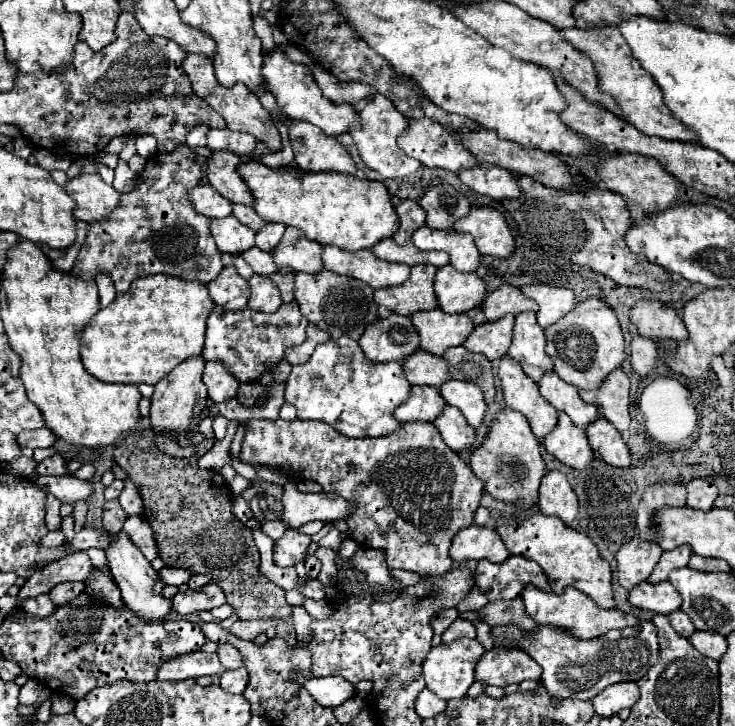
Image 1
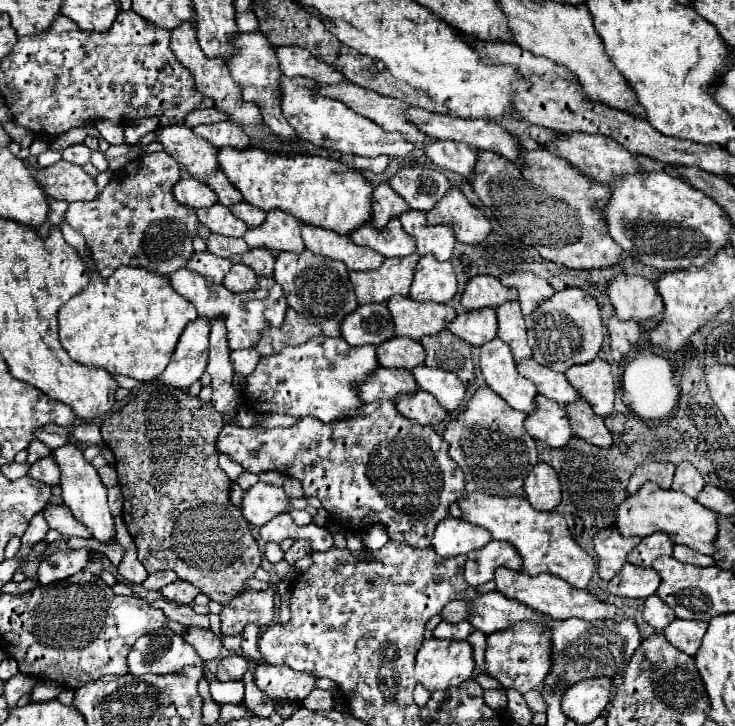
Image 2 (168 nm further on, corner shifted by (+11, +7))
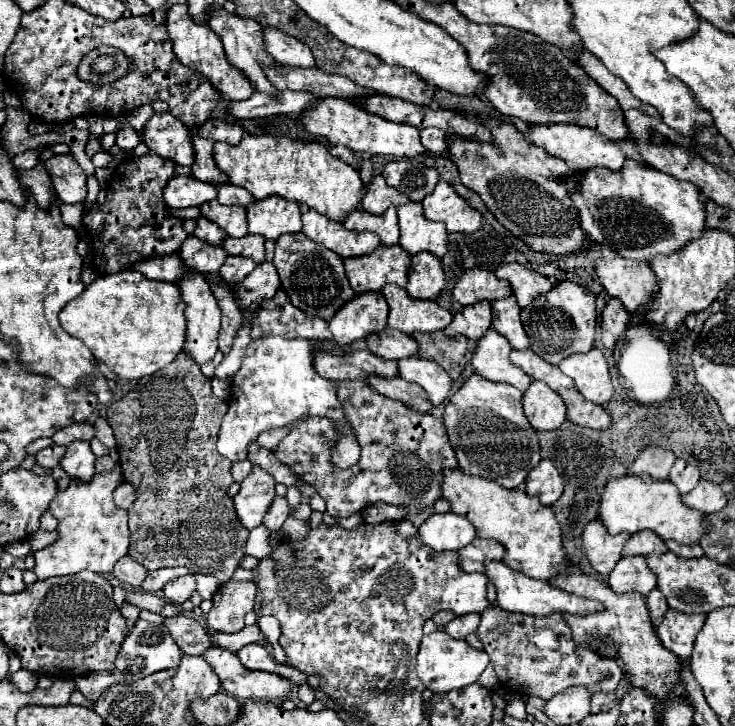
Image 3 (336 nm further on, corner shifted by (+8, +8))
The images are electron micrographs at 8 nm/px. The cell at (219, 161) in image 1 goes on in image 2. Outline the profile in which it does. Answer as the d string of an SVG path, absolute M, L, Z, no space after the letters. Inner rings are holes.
M164 125L156 127L154 135L162 149L186 167L192 177L206 181L206 177L218 169L218 149L208 145L208 141L200 141L190 127Z

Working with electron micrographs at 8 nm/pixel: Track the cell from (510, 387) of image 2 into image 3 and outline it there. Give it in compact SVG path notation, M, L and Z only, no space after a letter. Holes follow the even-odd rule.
M489 330L479 342L477 350L473 354L473 368L477 374L491 382L507 382L521 392L525 392L531 384L531 378L519 370L515 364L511 364L509 354L511 354L511 344L507 342L505 336L499 336L495 330Z

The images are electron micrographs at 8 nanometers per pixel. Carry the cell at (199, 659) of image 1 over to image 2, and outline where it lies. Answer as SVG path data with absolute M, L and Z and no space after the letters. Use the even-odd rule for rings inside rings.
M158 629L142 635L128 655L130 675L166 675L184 669L184 665L204 667L204 661L200 661L196 651L170 629Z

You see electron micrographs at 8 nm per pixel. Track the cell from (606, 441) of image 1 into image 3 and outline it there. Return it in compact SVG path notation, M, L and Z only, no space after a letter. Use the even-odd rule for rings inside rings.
M563 388L559 390L559 396L567 404L567 420L593 430L607 430L611 426L611 416L605 412L605 408L585 400L575 388Z

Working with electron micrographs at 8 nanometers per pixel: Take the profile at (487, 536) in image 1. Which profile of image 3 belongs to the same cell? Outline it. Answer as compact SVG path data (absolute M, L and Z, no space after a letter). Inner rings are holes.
M453 512L433 514L419 528L419 538L423 544L437 552L445 550L461 550L477 538L473 524Z

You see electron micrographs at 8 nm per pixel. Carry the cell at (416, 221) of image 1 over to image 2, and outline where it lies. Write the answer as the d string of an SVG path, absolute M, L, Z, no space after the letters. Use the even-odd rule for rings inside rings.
M380 183L374 191L372 191L372 217L370 223L378 229L382 229L392 217L398 217L400 213L408 211L408 203L388 185L388 183Z

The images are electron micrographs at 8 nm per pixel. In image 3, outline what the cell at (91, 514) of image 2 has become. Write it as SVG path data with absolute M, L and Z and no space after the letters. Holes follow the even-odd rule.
M77 440L67 446L67 452L61 460L61 468L75 482L87 482L95 476L95 456L89 448L89 442Z

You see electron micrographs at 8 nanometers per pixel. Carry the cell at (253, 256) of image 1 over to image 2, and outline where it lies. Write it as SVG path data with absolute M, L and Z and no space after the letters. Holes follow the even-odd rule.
M210 233L204 239L204 243L206 243L210 253L216 253L220 257L230 257L234 253L246 253L248 251L248 245L244 239L230 239L230 237L224 237L218 233Z

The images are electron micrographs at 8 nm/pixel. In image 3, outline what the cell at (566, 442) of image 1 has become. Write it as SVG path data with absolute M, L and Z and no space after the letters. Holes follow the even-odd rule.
M533 382L523 394L523 408L525 416L531 426L539 432L559 430L567 420L567 406L563 404L561 396L547 388L543 382Z

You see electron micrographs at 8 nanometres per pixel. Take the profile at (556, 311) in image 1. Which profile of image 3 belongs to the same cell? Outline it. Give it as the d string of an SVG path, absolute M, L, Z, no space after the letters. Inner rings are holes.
M501 264L495 270L495 274L497 274L497 278L511 282L513 294L517 296L517 302L521 308L529 306L539 294L545 294L553 288L553 284L543 274L529 270L521 264Z

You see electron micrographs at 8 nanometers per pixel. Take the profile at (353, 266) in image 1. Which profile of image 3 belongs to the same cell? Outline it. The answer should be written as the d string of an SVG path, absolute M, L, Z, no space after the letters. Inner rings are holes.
M315 210L303 212L303 234L343 258L367 256L379 248L379 236L373 232L351 232L341 222L333 222Z

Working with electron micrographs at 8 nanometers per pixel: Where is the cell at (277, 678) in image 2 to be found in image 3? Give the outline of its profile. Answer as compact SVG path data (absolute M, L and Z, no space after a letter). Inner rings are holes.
M209 648L205 660L217 672L223 690L235 696L239 702L245 700L283 700L291 694L291 682L273 674L247 670L239 658L223 648Z

